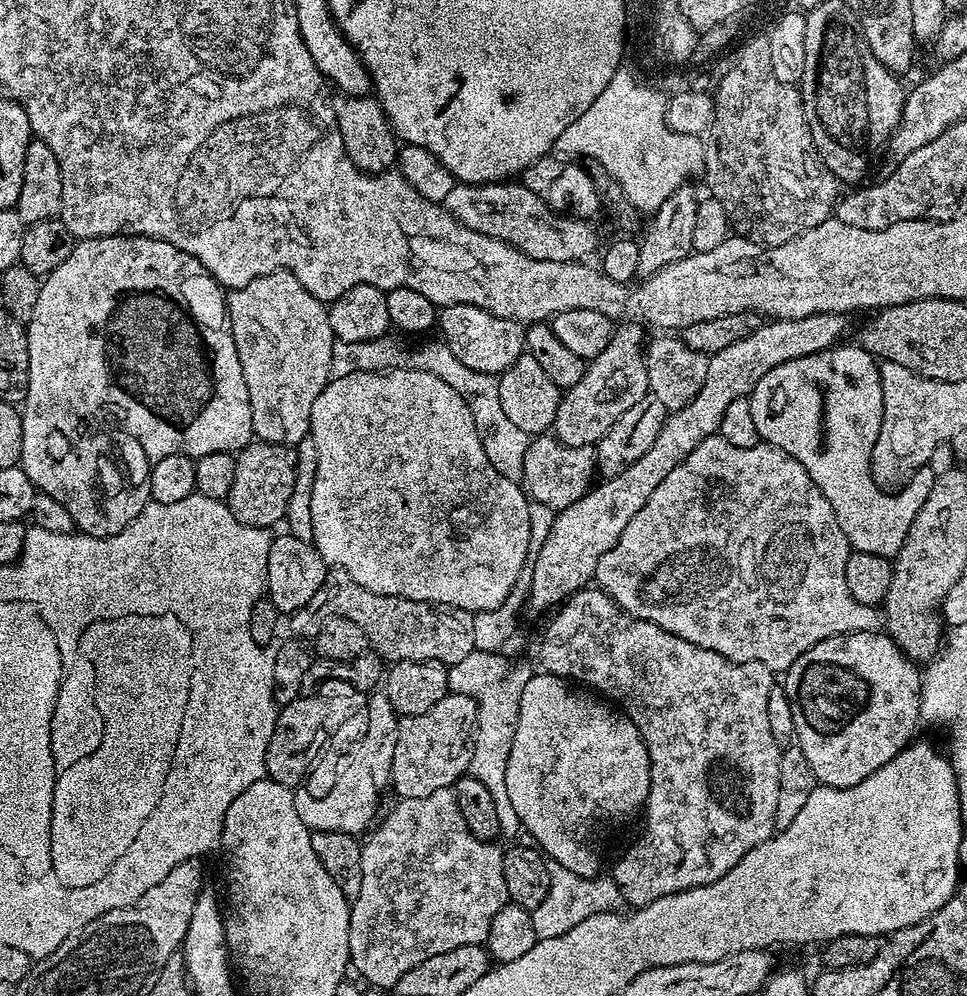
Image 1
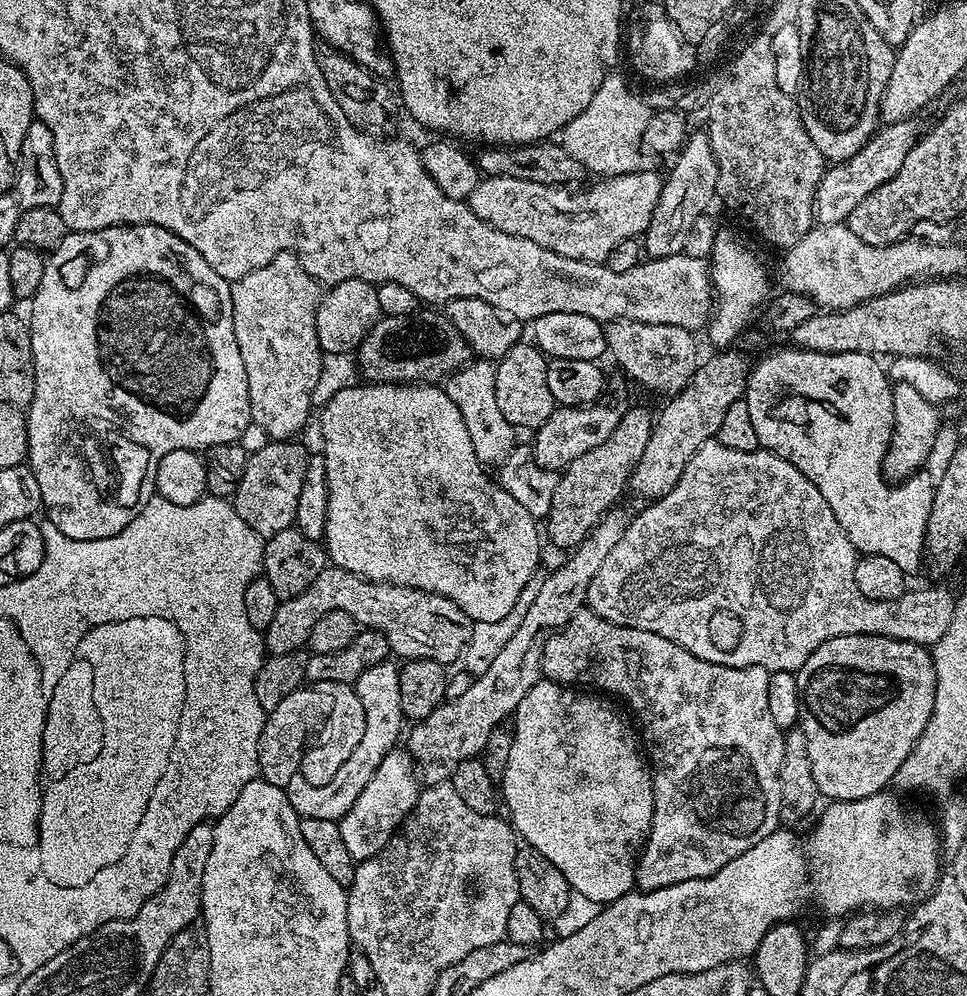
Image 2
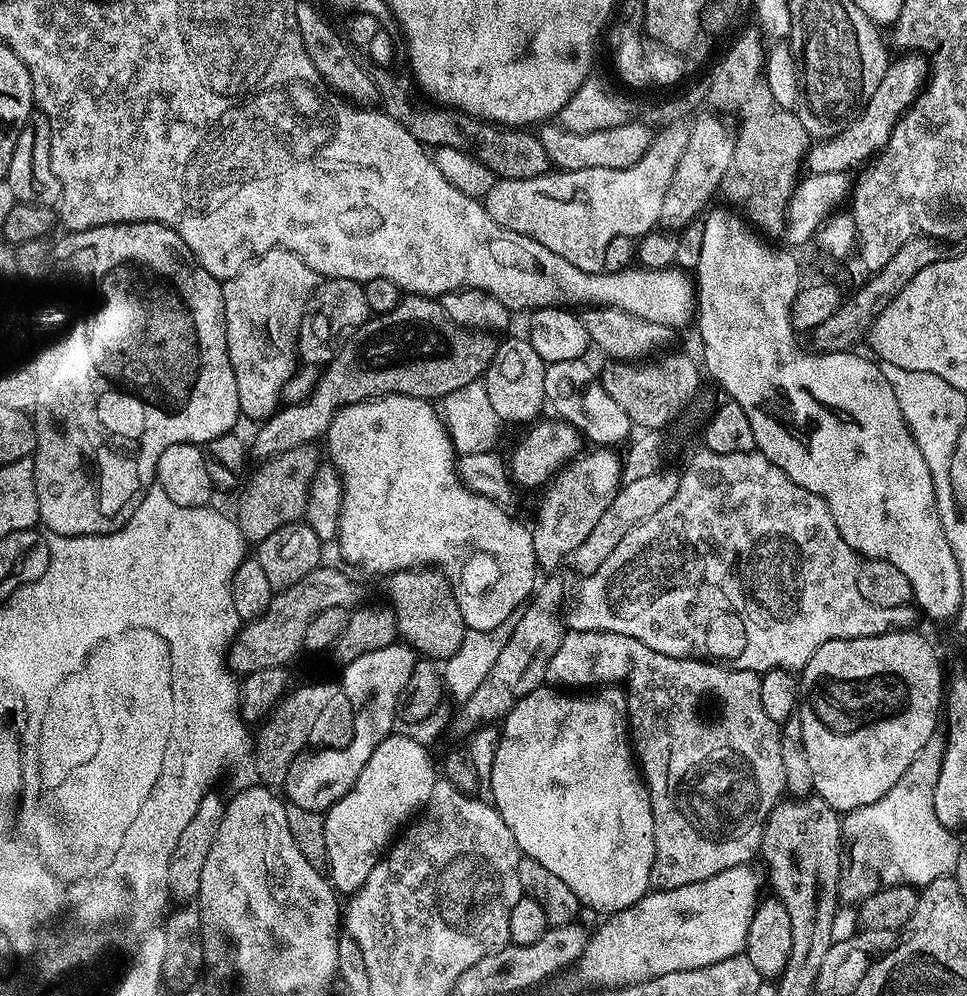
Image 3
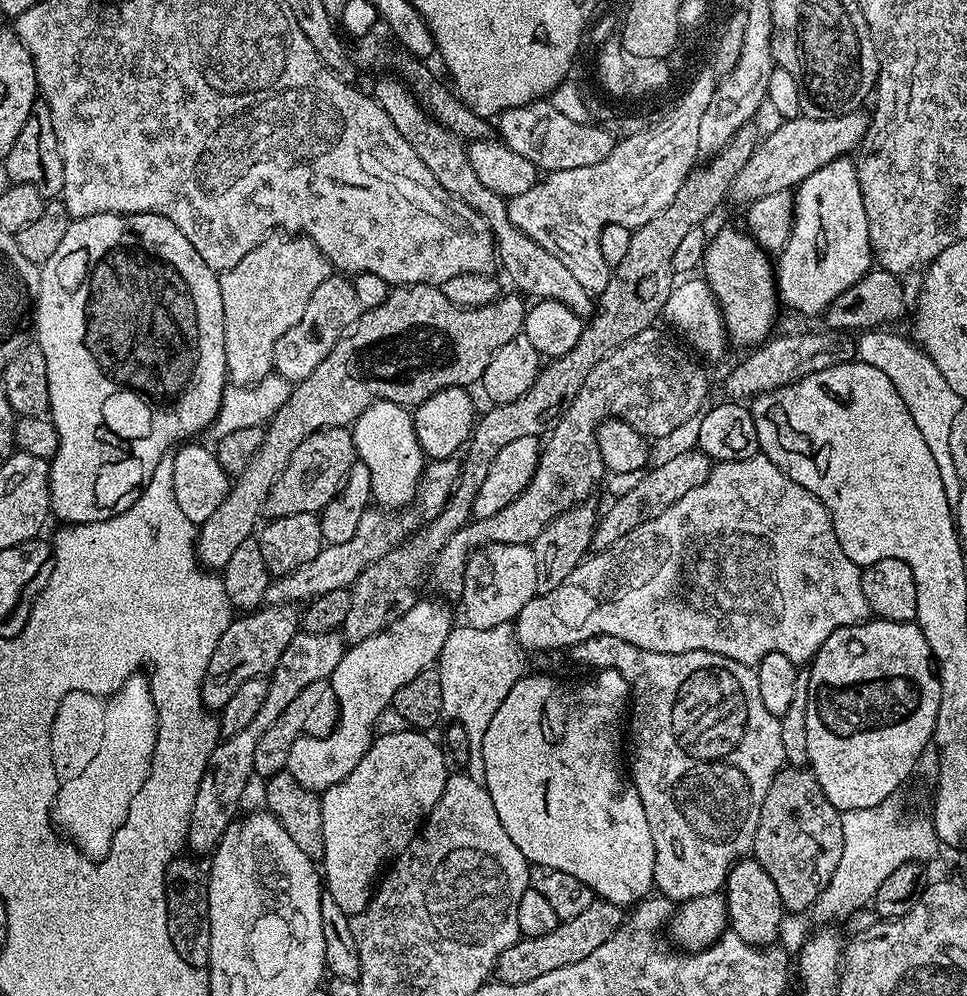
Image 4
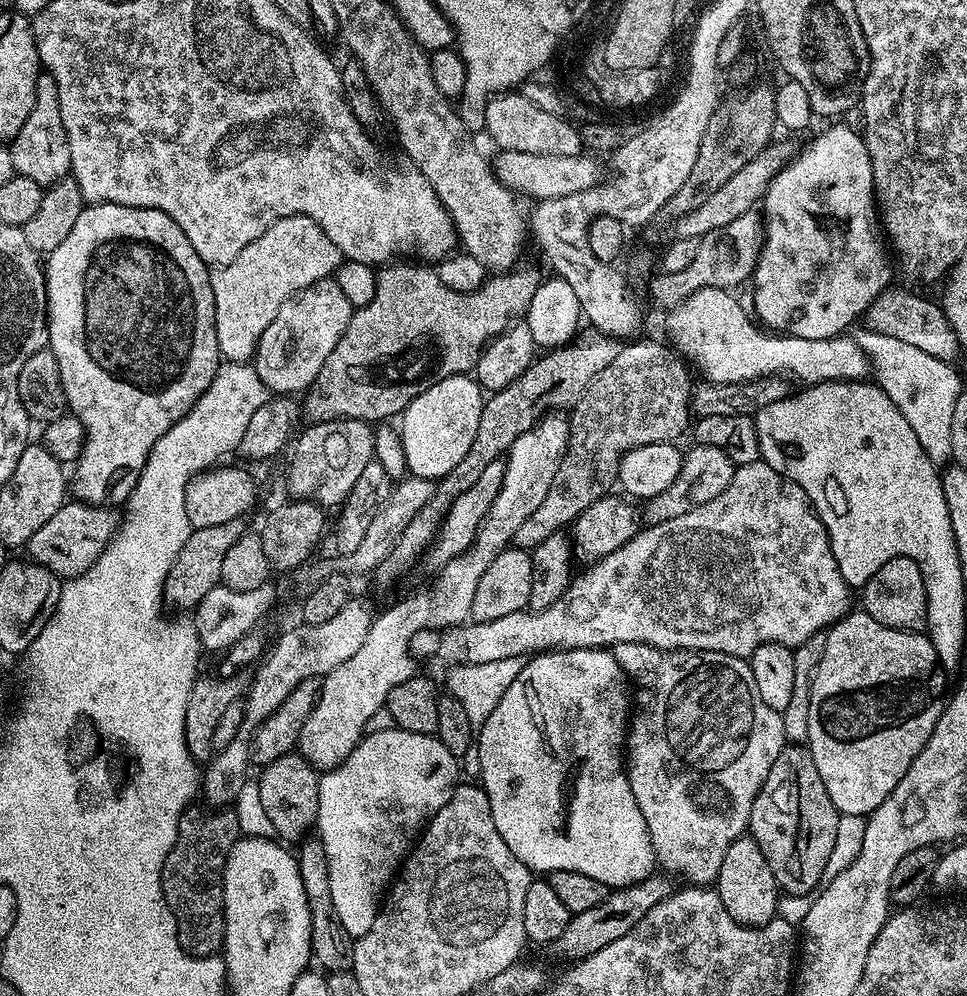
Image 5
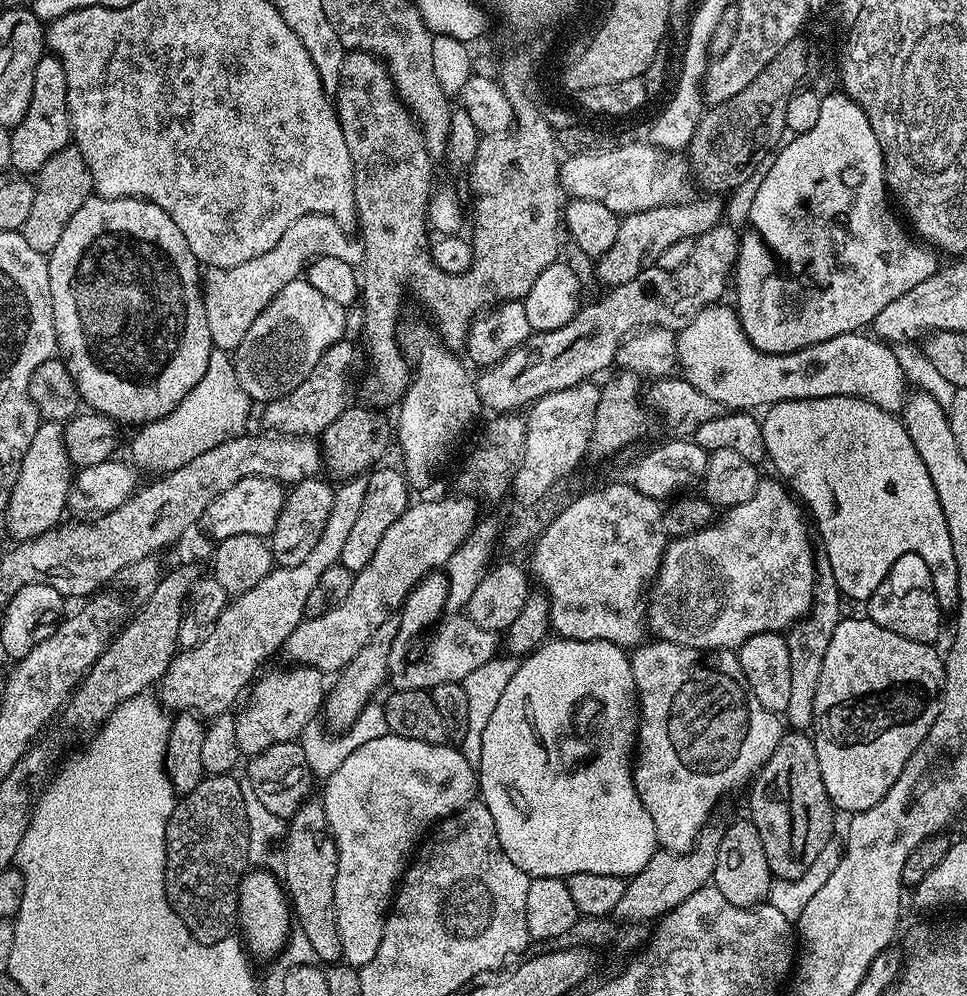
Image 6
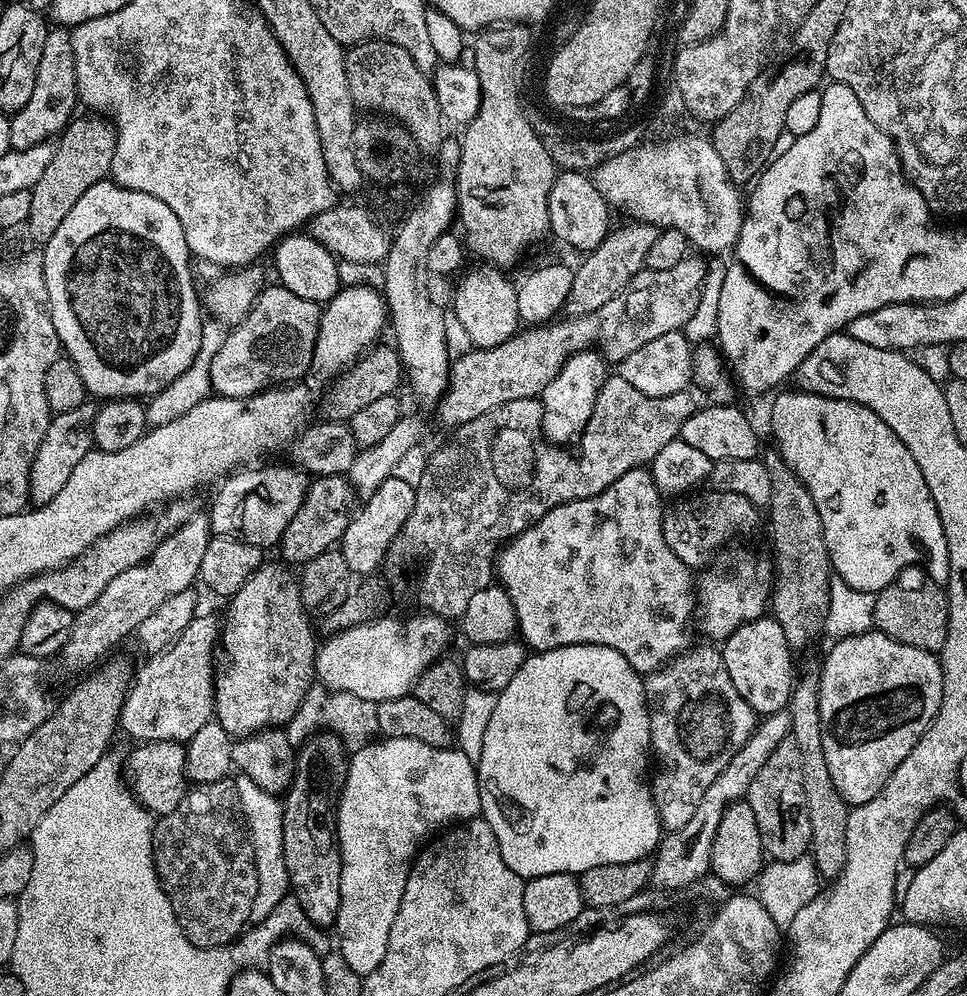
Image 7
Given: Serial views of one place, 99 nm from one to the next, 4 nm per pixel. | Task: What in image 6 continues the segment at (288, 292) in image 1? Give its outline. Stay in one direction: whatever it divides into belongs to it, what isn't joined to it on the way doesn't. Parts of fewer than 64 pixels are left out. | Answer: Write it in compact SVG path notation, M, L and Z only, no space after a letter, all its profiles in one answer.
M308 212L304 216L299 216L295 222L289 224L288 228L278 238L278 242L272 245L266 254L258 254L250 258L250 262L241 262L239 266L230 266L229 268L208 268L202 276L202 291L204 293L204 309L206 310L206 326L210 326L210 338L213 345L220 350L235 350L246 338L246 330L250 330L250 325L254 323L254 318L266 310L268 303L290 282L301 279L306 265L320 256L329 256L330 258L342 258L342 262L353 266L363 265L364 246L359 239L356 240L345 229L340 227L334 218L330 218L321 212Z

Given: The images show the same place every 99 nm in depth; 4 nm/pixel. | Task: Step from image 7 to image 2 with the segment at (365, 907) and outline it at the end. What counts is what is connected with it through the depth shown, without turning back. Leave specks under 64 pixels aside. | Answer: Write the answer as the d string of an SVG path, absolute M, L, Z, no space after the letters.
M404 750L388 752L370 782L358 794L358 798L347 814L338 821L342 843L350 852L353 860L369 860L374 854L380 852L386 842L396 833L403 820L408 817L410 810L416 804L422 791L421 781L418 779L416 766L411 756Z

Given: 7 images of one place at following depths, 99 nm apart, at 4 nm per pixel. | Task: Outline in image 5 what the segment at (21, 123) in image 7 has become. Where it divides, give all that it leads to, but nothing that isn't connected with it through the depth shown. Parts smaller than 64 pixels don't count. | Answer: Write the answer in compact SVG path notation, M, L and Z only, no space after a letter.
M41 74L36 80L36 97L34 98L34 110L30 110L26 122L22 122L22 130L10 142L12 150L12 170L17 176L31 178L42 186L51 186L65 179L71 173L70 146L66 142L66 130L62 126L62 110L58 110L58 86L54 86L54 78L47 74Z

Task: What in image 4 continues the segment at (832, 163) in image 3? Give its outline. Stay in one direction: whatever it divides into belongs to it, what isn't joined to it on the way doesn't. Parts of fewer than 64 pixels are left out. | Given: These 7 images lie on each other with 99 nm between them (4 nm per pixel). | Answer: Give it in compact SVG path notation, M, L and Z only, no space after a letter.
M847 112L840 118L810 118L801 114L792 120L781 119L780 125L757 144L750 162L738 170L738 178L734 178L728 191L731 203L747 206L758 198L766 198L766 194L795 190L810 174L852 154L848 152L855 153L863 145L870 127L869 117L862 113Z

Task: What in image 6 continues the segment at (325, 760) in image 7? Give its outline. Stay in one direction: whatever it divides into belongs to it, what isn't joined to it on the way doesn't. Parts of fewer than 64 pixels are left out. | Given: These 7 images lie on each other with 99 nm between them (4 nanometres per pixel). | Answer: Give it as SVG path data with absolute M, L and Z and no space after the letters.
M316 798L305 800L304 805L287 821L286 827L282 883L298 928L300 924L299 935L309 939L310 946L314 946L314 957L317 961L324 960L320 962L325 965L335 964L344 955L334 906L338 854L334 838L328 831L328 819L323 803Z

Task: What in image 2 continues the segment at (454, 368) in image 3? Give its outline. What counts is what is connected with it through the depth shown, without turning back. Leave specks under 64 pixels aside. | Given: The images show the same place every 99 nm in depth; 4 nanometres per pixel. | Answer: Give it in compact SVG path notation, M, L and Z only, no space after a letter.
M417 310L408 316L381 315L355 349L359 375L373 384L440 382L459 371L474 353L447 316L436 310Z

